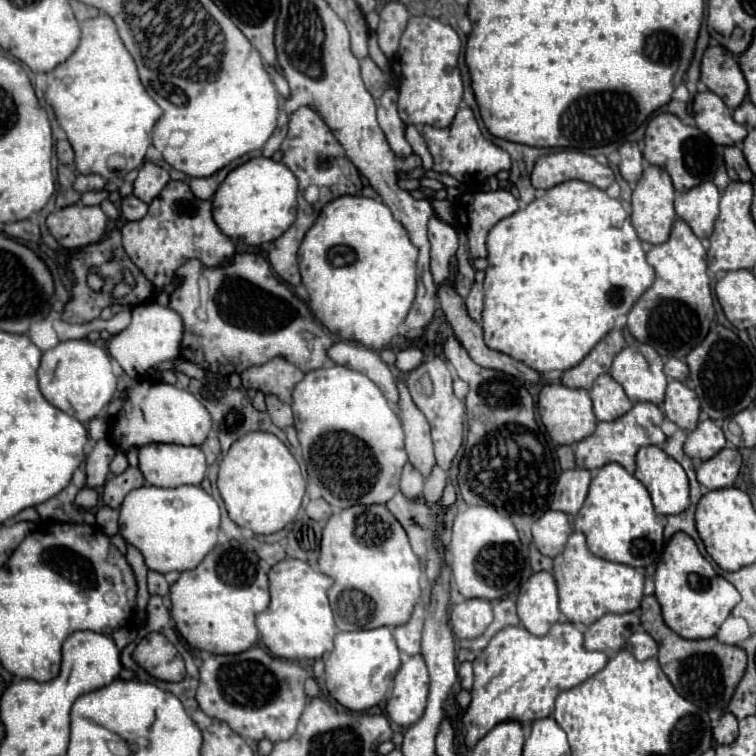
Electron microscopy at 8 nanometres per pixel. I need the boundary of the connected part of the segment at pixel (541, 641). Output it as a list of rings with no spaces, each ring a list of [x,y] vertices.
[[[554,623],[544,637],[534,637],[520,625],[498,631],[472,663],[472,703],[462,717],[466,727],[466,745],[472,749],[498,723],[518,721],[522,727],[530,727],[536,719],[552,715],[554,699],[560,691],[580,685],[598,673],[608,661],[600,651],[586,651],[582,641],[584,635],[574,627],[574,623]]]

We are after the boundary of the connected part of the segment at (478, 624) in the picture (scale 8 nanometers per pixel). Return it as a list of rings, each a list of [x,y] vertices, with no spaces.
[[[466,599],[450,609],[450,625],[460,639],[480,637],[490,623],[492,607],[486,599]]]

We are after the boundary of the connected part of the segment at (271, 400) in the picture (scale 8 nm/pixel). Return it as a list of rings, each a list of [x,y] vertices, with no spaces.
[[[266,395],[266,407],[268,415],[272,417],[272,423],[280,429],[286,429],[292,425],[292,409],[290,405],[282,403],[276,395]]]

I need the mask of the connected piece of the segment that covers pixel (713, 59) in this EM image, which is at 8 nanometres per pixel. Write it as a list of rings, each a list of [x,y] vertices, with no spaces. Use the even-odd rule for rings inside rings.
[[[710,45],[704,51],[700,81],[730,109],[736,109],[746,97],[746,81],[738,67],[738,61],[722,45]]]

